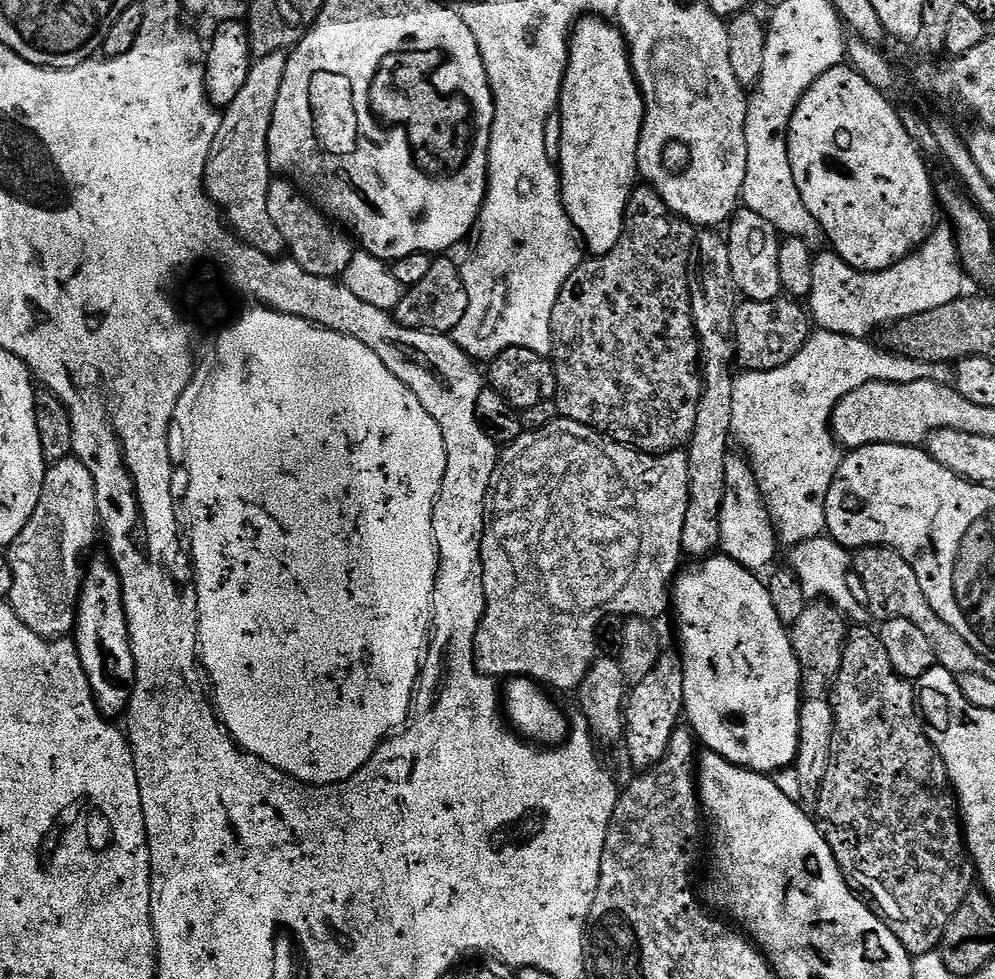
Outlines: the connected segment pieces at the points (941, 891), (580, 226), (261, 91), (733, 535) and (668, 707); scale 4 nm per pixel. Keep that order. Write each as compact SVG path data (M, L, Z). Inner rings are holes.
M856 628L853 632L851 629L847 633L835 672L836 681L832 684L832 692L830 691L830 701L835 716L832 749L829 751L828 769L824 781L818 787L820 801L816 804L817 813L815 812L815 815L822 825L823 834L828 839L829 846L832 847L836 861L840 863L840 869L861 893L869 892L869 894L864 894L870 897L871 903L889 921L898 925L898 935L905 945L912 946L912 943L916 943L921 944L921 949L933 949L937 942L943 941L944 931L948 929L952 915L958 910L958 906L962 906L968 893L973 891L972 879L977 879L978 876L978 868L973 861L972 853L969 851L962 827L962 815L956 798L953 773L948 771L944 761L944 753L938 747L937 741L930 735L926 721L918 711L918 692L913 681L896 668L884 645L884 637L878 634L877 629L875 632L872 628Z
M584 14L572 25L572 34L568 38L568 65L564 70L564 81L560 87L560 102L558 117L560 116L560 160L558 156L558 171L560 174L560 197L564 203L566 214L570 222L576 227L577 233L582 237L583 243L588 244L596 254L608 252L618 242L624 229L624 215L628 209L628 198L632 195L634 185L638 180L638 142L644 125L644 95L640 93L640 84L636 81L636 74L632 70L632 57L628 50L628 42L619 27L614 26L611 19L603 20L600 14Z
M268 52L261 60L260 57L253 59L250 74L246 74L246 86L223 109L214 146L208 155L204 187L226 209L227 217L229 214L234 223L244 228L264 228L268 224L274 179L274 165L268 158L268 135L287 65L288 56L280 52Z
M730 454L726 458L726 494L720 515L720 546L733 559L753 570L761 570L776 556L778 537L764 500L756 472L747 455Z
M661 651L651 669L641 675L636 685L631 685L624 706L623 743L628 743L628 756L644 770L659 762L670 746L670 738L682 720L684 712L684 661L679 651Z

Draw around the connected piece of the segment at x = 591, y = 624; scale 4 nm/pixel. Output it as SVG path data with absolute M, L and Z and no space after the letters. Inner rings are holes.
M563 418L564 420L552 420L549 424L544 424L541 428L536 428L533 432L524 432L508 449L499 453L496 469L492 475L492 487L486 505L486 523L484 525L484 537L480 543L480 557L482 558L482 582L484 583L484 613L480 618L480 625L476 631L476 655L481 661L489 660L492 664L516 664L517 673L531 674L531 677L543 682L545 685L553 684L556 688L572 688L579 689L580 684L584 680L584 675L590 670L592 661L598 654L596 649L596 616L595 612L599 610L603 604L608 604L615 598L619 592L626 594L626 602L630 606L634 606L635 613L639 616L653 618L658 620L667 611L669 613L671 607L671 587L674 583L674 577L677 575L678 569L681 567L680 556L682 557L682 526L686 526L686 506L688 505L688 454L684 450L669 450L659 454L653 454L647 450L639 452L636 448L627 448L624 444L619 444L619 439L613 438L611 435L605 434L601 429L583 421L573 420L571 418Z

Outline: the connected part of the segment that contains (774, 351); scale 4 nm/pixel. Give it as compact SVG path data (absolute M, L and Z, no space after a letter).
M787 294L768 296L764 300L741 299L736 306L734 321L734 343L741 353L744 352L760 366L775 366L788 363L789 358L798 351L810 334L804 325L805 305L791 300Z

